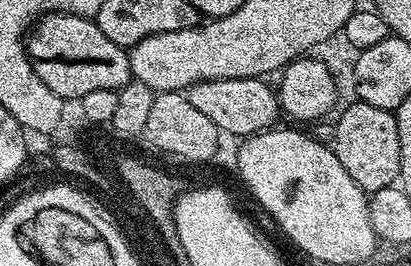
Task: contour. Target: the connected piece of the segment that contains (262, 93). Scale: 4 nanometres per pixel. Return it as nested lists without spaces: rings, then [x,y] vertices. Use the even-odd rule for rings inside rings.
[[[229,78],[228,80],[206,80],[200,84],[194,84],[186,89],[185,95],[193,107],[213,126],[219,128],[220,133],[238,138],[253,136],[257,132],[266,132],[276,123],[281,116],[279,98],[274,87],[267,85],[263,78]],[[275,120],[275,121],[274,121]]]

